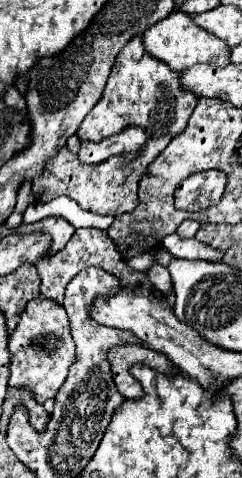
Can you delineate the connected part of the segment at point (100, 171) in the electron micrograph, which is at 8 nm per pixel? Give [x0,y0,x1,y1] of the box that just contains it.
[32,137,172,217]

